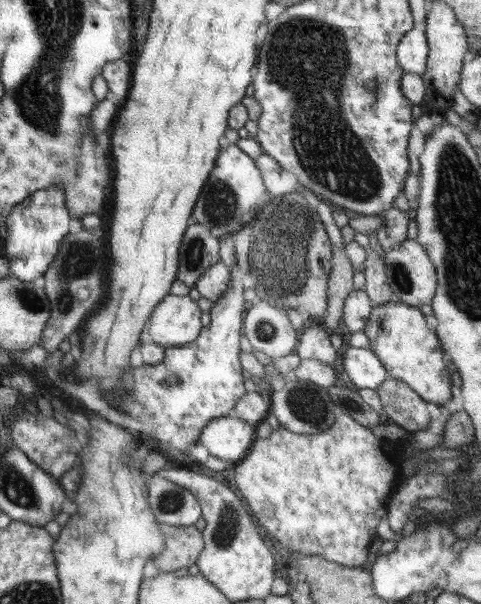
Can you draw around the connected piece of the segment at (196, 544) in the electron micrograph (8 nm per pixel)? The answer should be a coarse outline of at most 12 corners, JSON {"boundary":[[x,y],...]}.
{"boundary":[[161,523],[164,552],[159,570],[176,571],[198,561],[197,528]]}

